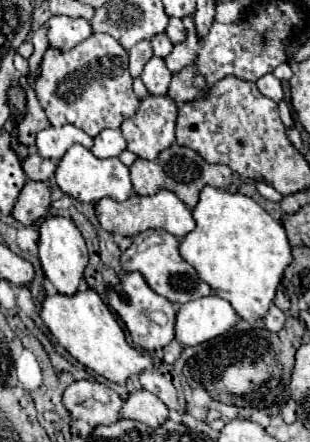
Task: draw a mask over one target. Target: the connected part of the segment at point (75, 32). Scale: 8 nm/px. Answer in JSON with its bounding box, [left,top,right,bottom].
[47,16,91,52]

